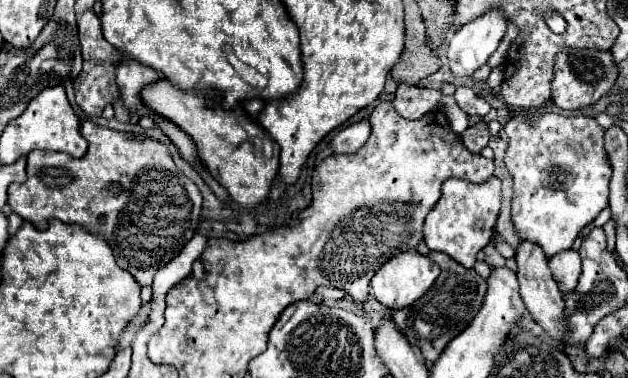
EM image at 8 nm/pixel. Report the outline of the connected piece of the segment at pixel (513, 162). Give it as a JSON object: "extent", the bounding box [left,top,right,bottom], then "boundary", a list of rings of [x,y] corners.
{"extent":[503,114,611,256],"boundary":[[[539,114],[539,116],[513,116],[503,126],[509,138],[505,154],[505,168],[513,176],[513,224],[521,240],[537,242],[547,256],[563,252],[573,246],[577,234],[591,224],[609,202],[609,178],[611,164],[603,148],[603,128],[591,116],[561,116],[561,114]]]}

